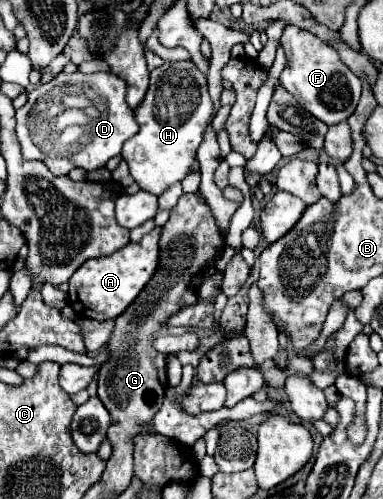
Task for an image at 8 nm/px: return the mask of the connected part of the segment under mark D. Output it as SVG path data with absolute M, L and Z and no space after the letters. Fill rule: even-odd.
M59 73L55 75L49 83L43 83L39 87L35 87L33 91L29 91L29 101L17 109L17 139L21 145L21 153L25 159L29 161L43 161L47 165L47 169L53 175L67 175L73 167L81 167L85 171L93 171L103 167L111 157L121 153L123 143L133 137L139 131L139 125L133 117L131 107L125 103L125 81L113 73L93 73L93 75L85 75L85 73ZM73 113L73 125L81 125L79 137L73 143L65 141L65 127L67 127L67 115Z

